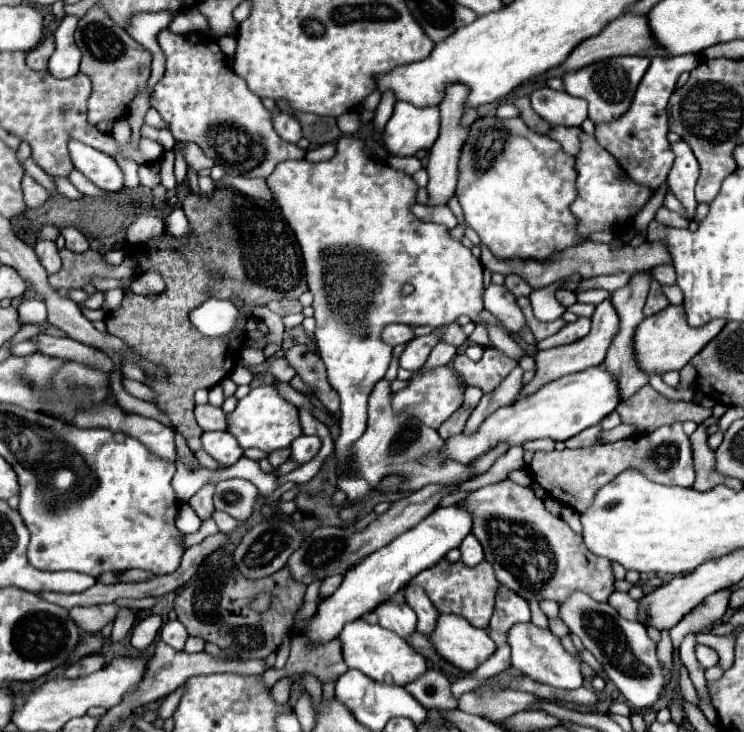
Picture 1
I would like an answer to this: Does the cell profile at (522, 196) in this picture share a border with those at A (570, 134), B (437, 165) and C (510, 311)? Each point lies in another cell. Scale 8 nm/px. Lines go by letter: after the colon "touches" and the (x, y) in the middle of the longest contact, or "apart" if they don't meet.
A: touches (561, 146)
B: touches (458, 161)
C: apart

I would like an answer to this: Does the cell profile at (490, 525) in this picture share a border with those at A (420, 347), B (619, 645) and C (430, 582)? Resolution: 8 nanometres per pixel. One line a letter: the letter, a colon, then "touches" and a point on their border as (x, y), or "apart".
A: apart
B: touches (584, 593)
C: touches (493, 571)

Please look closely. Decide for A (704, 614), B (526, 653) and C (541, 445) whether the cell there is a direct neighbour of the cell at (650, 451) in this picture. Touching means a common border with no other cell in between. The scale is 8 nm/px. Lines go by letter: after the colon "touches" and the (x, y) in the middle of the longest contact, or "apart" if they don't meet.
A: apart
B: apart
C: touches (544, 452)

